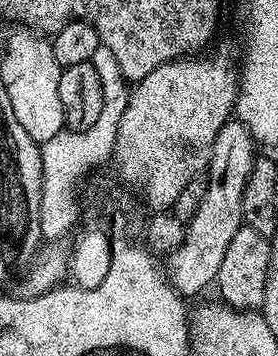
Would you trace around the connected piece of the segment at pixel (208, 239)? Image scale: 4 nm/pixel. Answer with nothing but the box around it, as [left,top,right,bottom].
[167,119,255,299]

